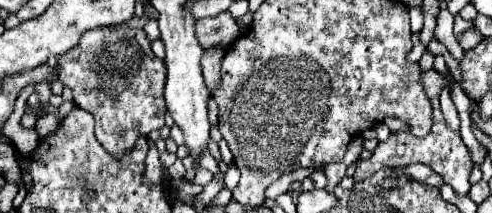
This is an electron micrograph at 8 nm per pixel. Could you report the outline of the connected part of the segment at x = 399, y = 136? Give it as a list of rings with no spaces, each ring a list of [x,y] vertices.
[[[427,70],[427,72],[421,74],[421,82],[423,82],[425,94],[429,96],[429,100],[433,104],[433,128],[431,128],[431,132],[425,138],[417,138],[411,132],[391,132],[391,136],[385,142],[379,142],[379,146],[375,148],[375,152],[373,152],[373,156],[369,160],[357,162],[357,172],[355,172],[353,178],[355,178],[355,182],[361,182],[361,180],[369,178],[373,172],[377,172],[377,170],[381,170],[385,166],[397,168],[397,166],[407,166],[407,164],[427,164],[459,196],[469,194],[469,188],[471,188],[469,176],[471,176],[471,170],[473,170],[473,162],[469,158],[469,152],[467,152],[463,140],[459,138],[459,132],[453,132],[453,130],[447,128],[445,118],[443,118],[441,108],[439,108],[439,94],[447,84],[451,84],[451,90],[453,90],[453,78],[445,80],[445,76],[439,74],[437,70]]]

